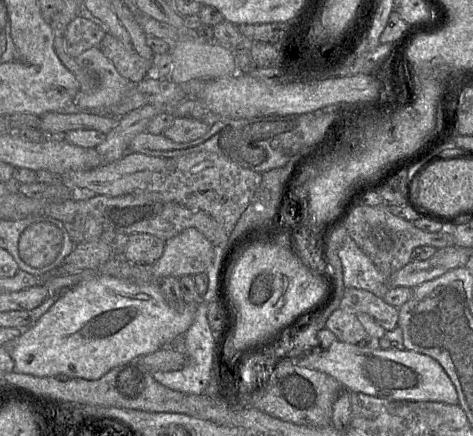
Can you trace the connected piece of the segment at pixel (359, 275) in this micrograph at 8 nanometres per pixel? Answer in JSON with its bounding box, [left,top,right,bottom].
[338,233,388,298]

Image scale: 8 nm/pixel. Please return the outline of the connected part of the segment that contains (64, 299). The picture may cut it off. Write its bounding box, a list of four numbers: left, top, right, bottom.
[13,274,196,380]

